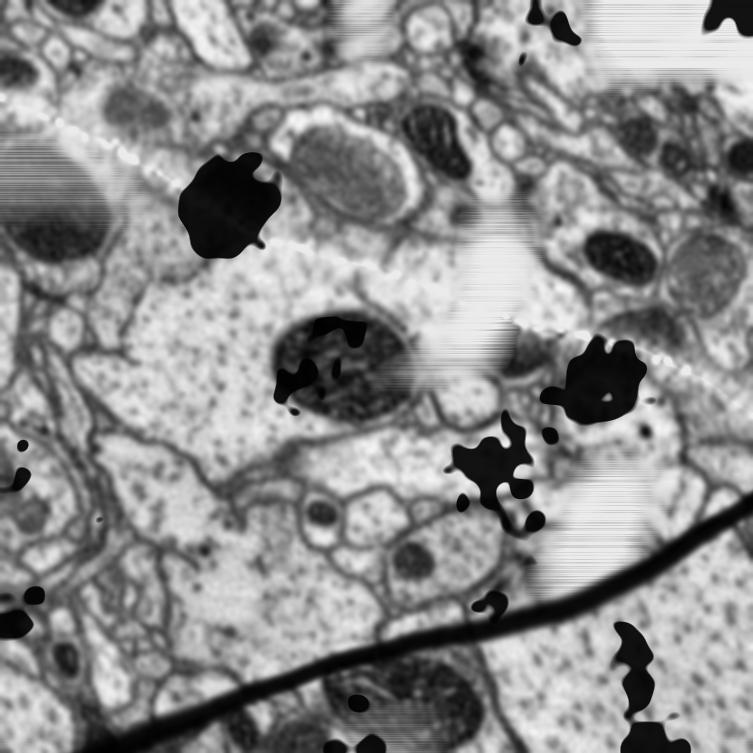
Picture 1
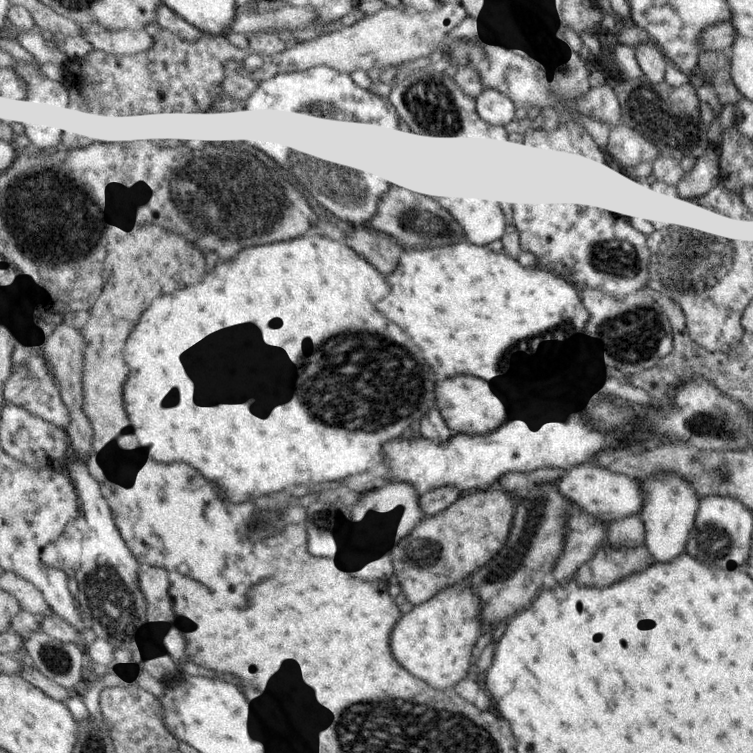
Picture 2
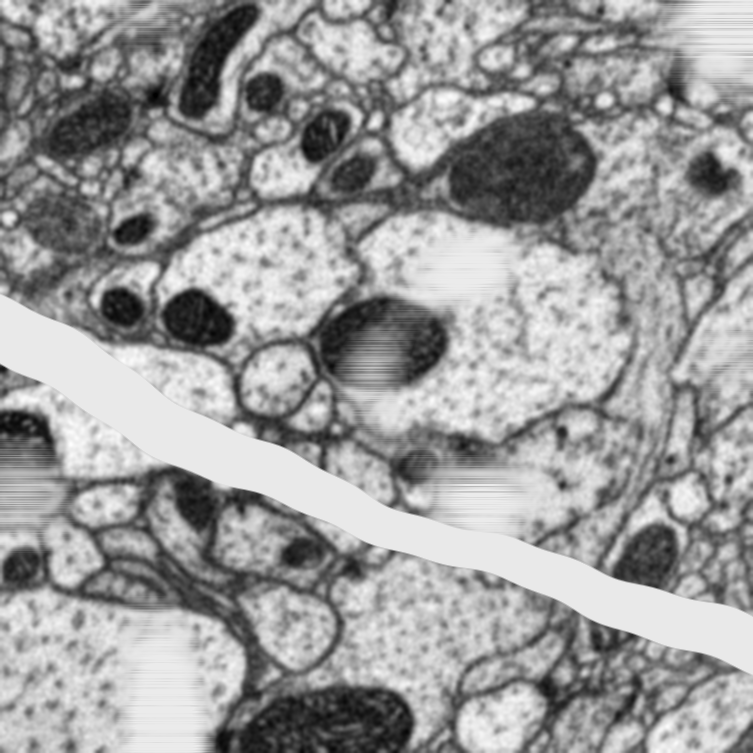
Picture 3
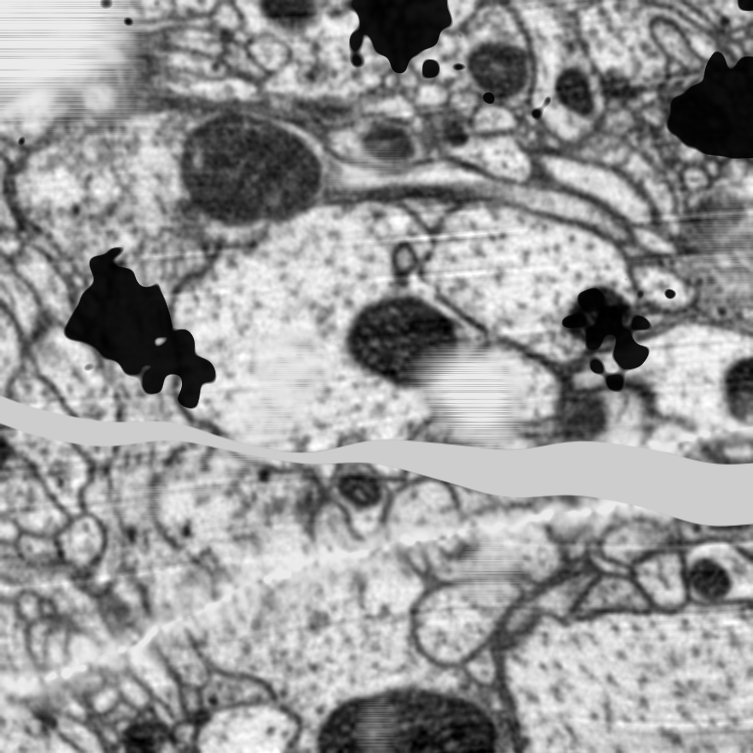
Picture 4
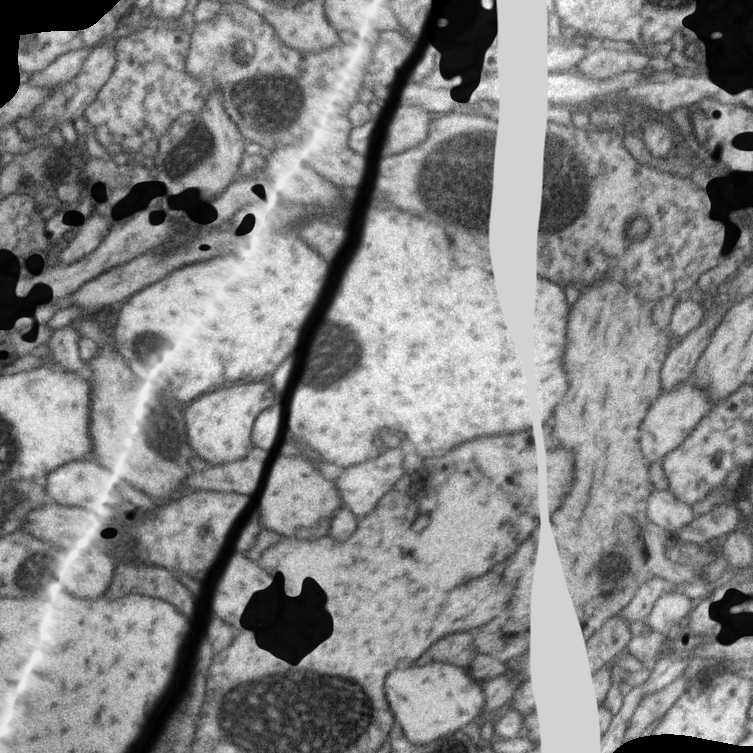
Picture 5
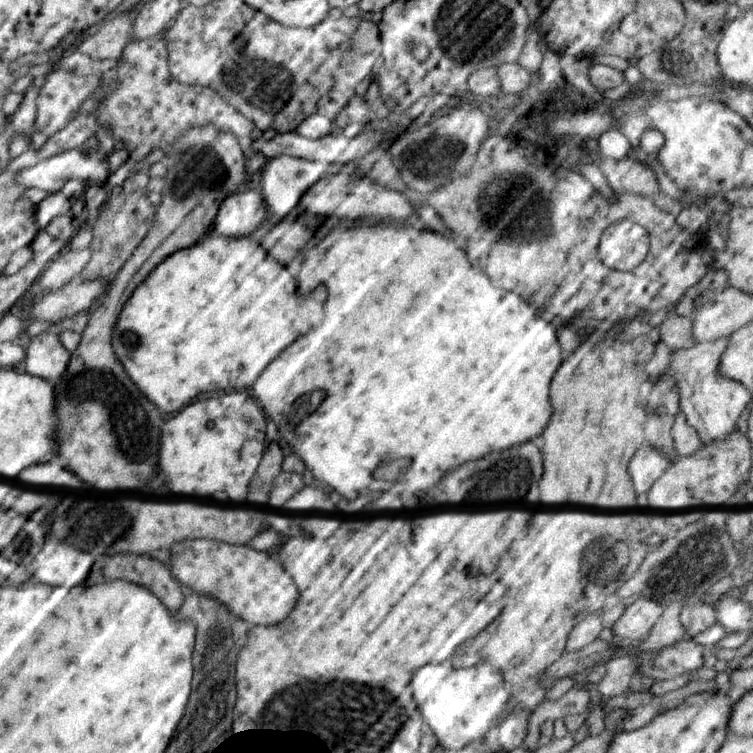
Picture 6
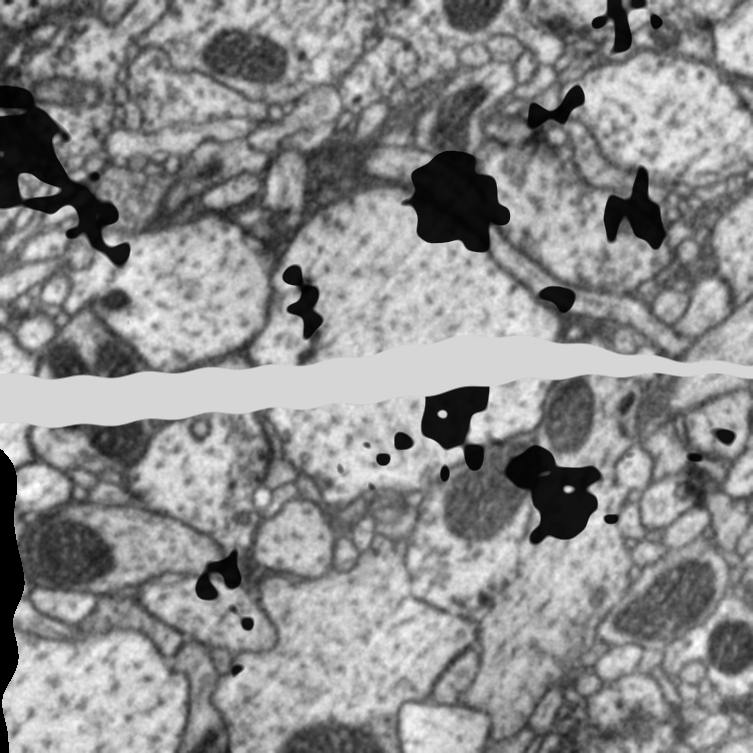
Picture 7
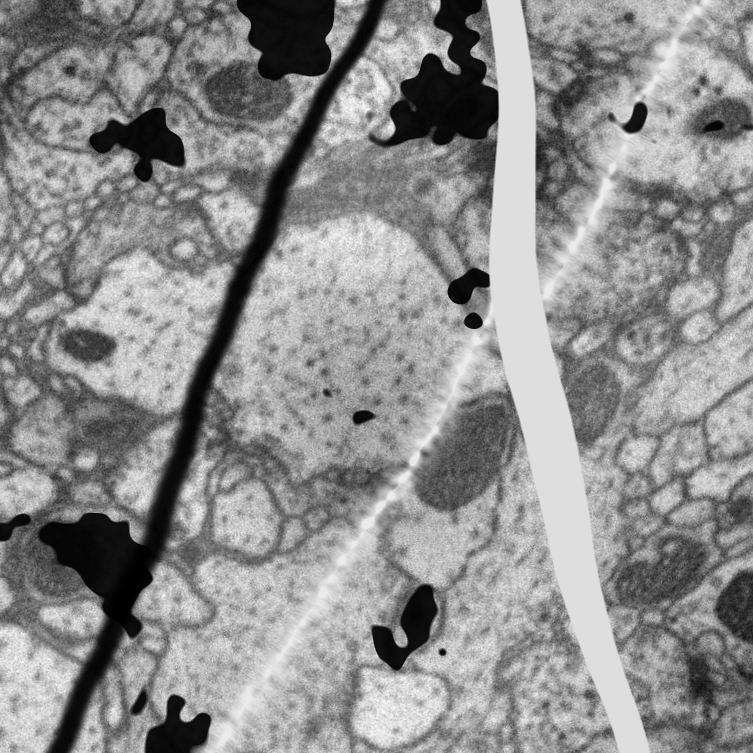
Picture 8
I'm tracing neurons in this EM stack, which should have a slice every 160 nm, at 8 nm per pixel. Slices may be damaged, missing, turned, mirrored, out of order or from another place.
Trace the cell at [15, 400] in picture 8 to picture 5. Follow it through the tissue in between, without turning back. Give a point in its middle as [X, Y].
[64, 351]

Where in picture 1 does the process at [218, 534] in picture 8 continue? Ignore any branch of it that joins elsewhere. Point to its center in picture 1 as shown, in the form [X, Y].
[373, 521]

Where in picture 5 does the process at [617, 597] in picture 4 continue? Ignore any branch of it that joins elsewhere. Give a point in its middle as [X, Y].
[132, 577]

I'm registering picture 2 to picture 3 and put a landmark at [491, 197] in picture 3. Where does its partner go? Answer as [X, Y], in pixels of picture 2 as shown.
[267, 222]

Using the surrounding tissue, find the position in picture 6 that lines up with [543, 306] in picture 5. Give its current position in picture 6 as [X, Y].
[535, 329]

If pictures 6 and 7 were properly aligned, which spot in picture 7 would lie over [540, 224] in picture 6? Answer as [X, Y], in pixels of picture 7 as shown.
[541, 192]

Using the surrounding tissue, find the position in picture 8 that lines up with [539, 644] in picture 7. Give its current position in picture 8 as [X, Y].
[516, 610]

